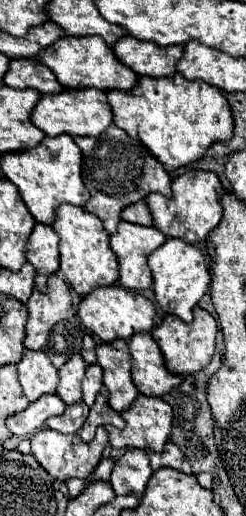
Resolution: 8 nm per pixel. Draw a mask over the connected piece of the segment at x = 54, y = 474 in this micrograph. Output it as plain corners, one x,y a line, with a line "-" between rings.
98,427
96,429
96,437
90,443
84,443
82,439
78,439
78,435
60,435
58,431
42,429
30,441
32,441
32,455
36,457
36,461
48,471
48,475
54,481
66,483
72,477
88,479
92,475
92,471
100,463
102,453
104,453
104,449
108,445
108,435
106,435
104,427

